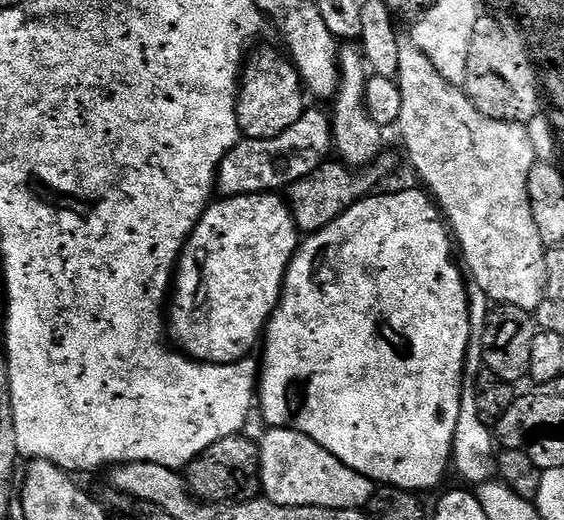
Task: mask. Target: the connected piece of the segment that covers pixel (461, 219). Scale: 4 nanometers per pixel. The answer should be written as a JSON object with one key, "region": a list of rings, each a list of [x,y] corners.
{"region":[[[399,37],[399,85],[399,131],[409,153],[409,162],[425,181],[424,189],[439,203],[459,247],[468,277],[476,286],[483,288],[490,303],[535,312],[545,299],[547,247],[539,236],[539,228],[535,228],[535,216],[531,212],[527,192],[531,168],[538,159],[526,127],[519,122],[506,122],[503,118],[488,118],[484,109],[480,105],[477,107],[464,94],[466,91],[462,87],[453,86],[439,76],[435,64],[431,64],[412,37]]]}

